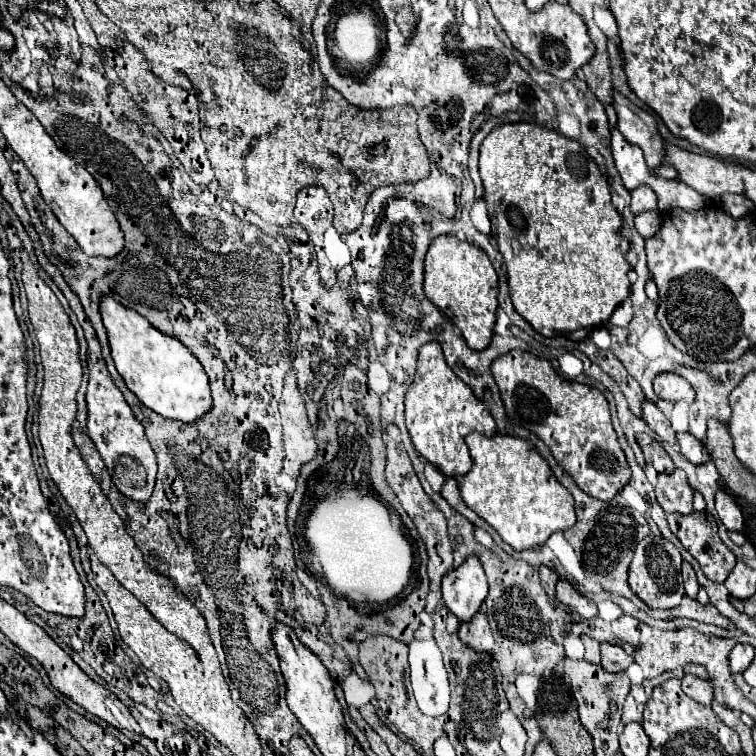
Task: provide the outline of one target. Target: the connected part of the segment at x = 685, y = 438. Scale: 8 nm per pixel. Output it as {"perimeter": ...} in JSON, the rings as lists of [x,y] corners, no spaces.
{"perimeter":[[[682,432],[682,434],[676,434],[676,442],[678,442],[678,448],[680,448],[680,454],[690,460],[692,464],[704,464],[710,460],[704,444],[692,436],[690,432]]]}

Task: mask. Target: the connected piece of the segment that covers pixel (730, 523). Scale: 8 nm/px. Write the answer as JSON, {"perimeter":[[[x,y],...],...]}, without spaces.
{"perimeter":[[[724,490],[716,492],[716,510],[728,532],[742,532],[742,512],[734,498]]]}

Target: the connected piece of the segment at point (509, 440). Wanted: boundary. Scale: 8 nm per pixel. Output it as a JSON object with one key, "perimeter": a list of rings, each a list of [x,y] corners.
{"perimeter":[[[468,434],[466,444],[470,448],[472,468],[464,476],[460,486],[462,500],[470,510],[474,510],[480,518],[484,518],[506,544],[510,544],[514,550],[538,548],[544,546],[554,532],[560,530],[564,532],[574,526],[576,516],[574,516],[574,500],[570,492],[562,488],[562,484],[558,484],[546,460],[538,454],[538,450],[528,440],[516,436],[504,436],[504,434],[494,434],[492,438],[484,438],[480,434]]]}

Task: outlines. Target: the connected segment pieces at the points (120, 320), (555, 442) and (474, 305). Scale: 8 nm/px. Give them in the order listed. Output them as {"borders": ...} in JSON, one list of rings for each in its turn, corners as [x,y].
{"borders":[[[[102,296],[100,314],[108,332],[112,360],[118,374],[124,378],[128,390],[156,414],[172,420],[194,422],[210,410],[212,398],[208,388],[208,376],[198,358],[180,344],[180,340],[156,330],[144,316],[118,304],[110,296]]],[[[510,350],[494,360],[490,370],[500,388],[508,418],[534,432],[584,492],[598,500],[612,500],[628,484],[630,466],[616,440],[608,402],[600,390],[564,380],[550,362],[524,350]]],[[[452,234],[434,238],[426,254],[424,294],[450,318],[454,326],[460,328],[472,350],[484,350],[490,344],[498,308],[498,276],[482,248],[472,242],[458,240]]]]}

